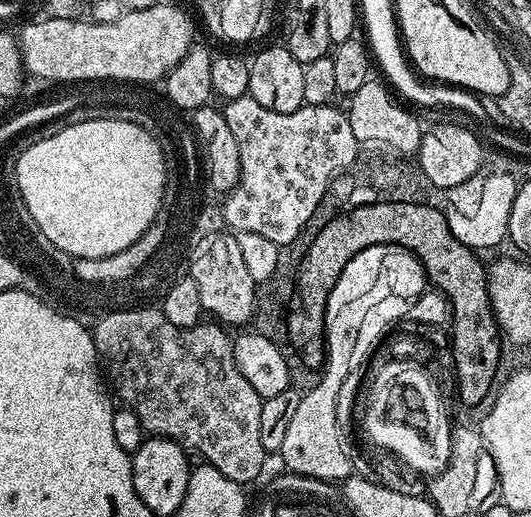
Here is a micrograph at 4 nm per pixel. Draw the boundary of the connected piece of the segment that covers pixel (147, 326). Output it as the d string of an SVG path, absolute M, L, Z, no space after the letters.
M163 308L155 309L124 309L116 310L112 314L108 314L97 322L91 330L92 338L96 344L96 355L99 364L102 366L103 372L106 374L107 380L112 380L111 388L116 388L115 396L121 397L123 404L127 408L134 411L134 415L138 415L138 419L142 423L145 434L153 437L165 437L171 441L176 441L189 454L201 453L203 460L207 464L213 465L218 471L222 471L222 475L226 475L226 479L230 479L234 483L247 486L248 481L256 481L260 477L260 472L264 469L264 449L272 455L279 454L282 447L282 439L286 439L286 431L290 427L290 422L294 419L294 411L298 411L298 403L300 402L302 393L299 388L289 387L286 391L282 391L282 395L274 395L261 399L258 391L254 391L254 387L250 387L250 383L246 383L246 379L242 375L242 371L238 371L238 363L234 363L234 351L232 350L233 338L228 337L229 330L223 324L212 323L207 325L201 323L190 327L189 329L179 329L174 327L174 323L170 323L170 319L166 319Z

